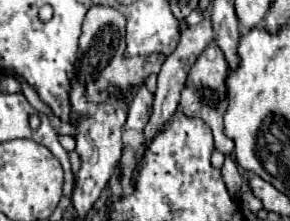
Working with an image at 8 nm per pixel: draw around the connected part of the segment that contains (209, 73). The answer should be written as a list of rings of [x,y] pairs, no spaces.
[[[211,41],[205,47],[205,51],[199,55],[199,59],[195,61],[193,69],[189,71],[185,89],[181,91],[179,107],[187,117],[201,117],[213,129],[215,147],[221,153],[231,155],[233,153],[233,141],[229,137],[225,137],[225,133],[223,133],[223,115],[225,115],[225,109],[227,109],[227,97],[225,97],[225,73],[227,71],[229,71],[229,65],[225,61],[223,51],[219,49],[219,45],[215,41]]]

